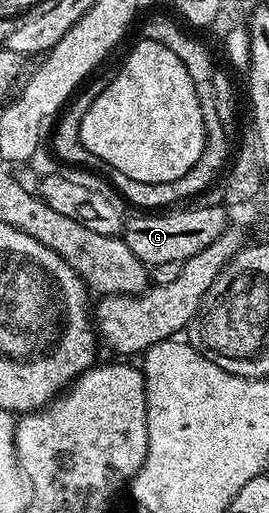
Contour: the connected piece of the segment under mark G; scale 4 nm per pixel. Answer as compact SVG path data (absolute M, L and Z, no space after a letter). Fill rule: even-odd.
M198 205L195 209L174 207L169 211L142 211L125 222L124 240L143 264L153 267L160 263L187 261L192 255L204 251L228 228L226 213L218 205Z

